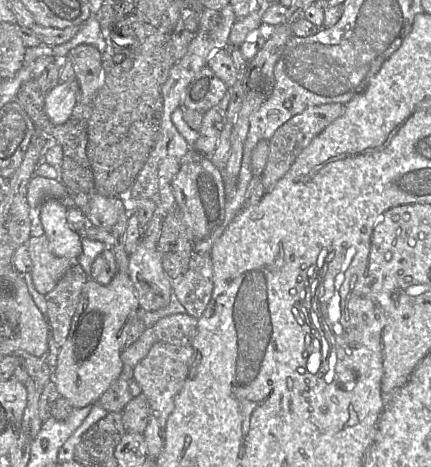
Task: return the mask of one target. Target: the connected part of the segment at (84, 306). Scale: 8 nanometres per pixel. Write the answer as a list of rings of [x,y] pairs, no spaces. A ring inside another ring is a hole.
[[[117,272],[109,284],[102,285],[89,278],[81,291],[79,301],[72,317],[71,327],[64,345],[59,349],[53,380],[60,396],[67,399],[73,408],[93,405],[105,391],[123,375],[121,351],[124,348],[126,325],[138,314],[140,309],[129,273]]]

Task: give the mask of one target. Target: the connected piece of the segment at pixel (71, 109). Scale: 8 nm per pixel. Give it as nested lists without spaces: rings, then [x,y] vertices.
[[[60,81],[46,94],[45,112],[53,124],[63,124],[75,113],[77,103],[79,103],[78,81]]]

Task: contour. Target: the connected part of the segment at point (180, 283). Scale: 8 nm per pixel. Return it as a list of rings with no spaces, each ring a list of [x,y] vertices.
[[[193,252],[188,270],[172,280],[172,288],[187,313],[196,319],[200,318],[213,292],[211,254]]]

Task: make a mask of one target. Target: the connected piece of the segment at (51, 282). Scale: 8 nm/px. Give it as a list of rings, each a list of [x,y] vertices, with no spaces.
[[[45,234],[30,237],[27,249],[32,261],[31,277],[34,288],[42,295],[52,291],[68,268],[77,262],[64,257],[55,256]]]

